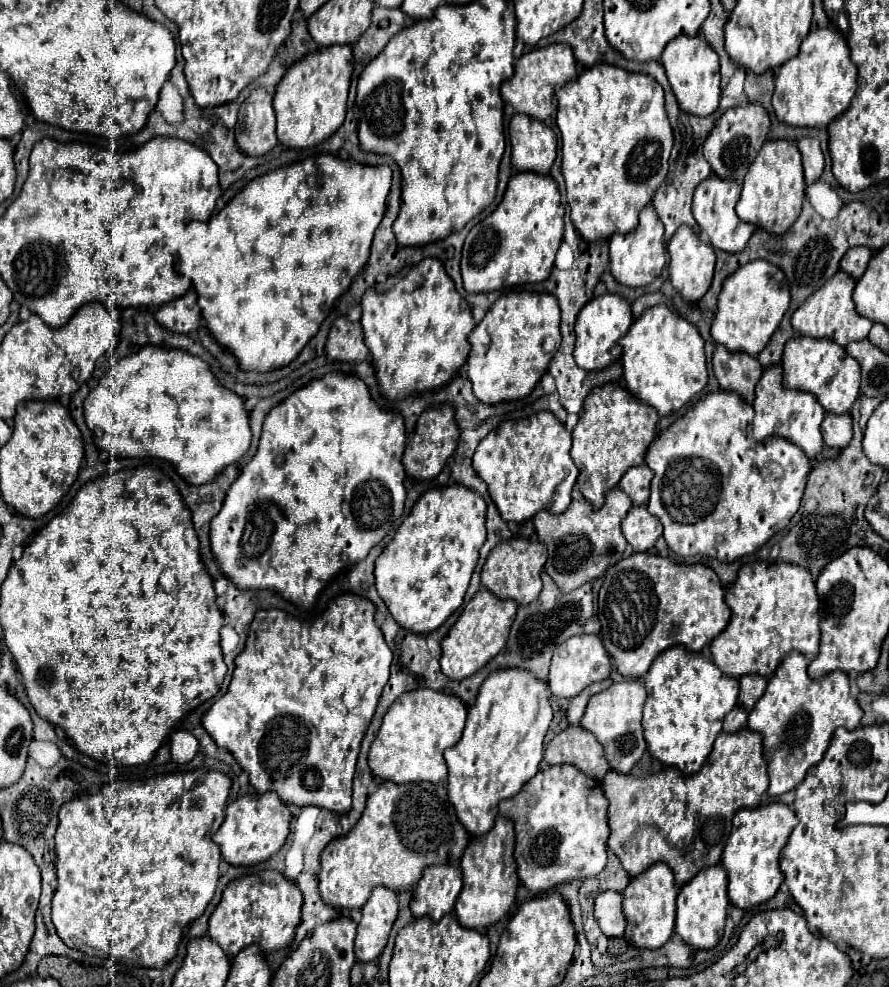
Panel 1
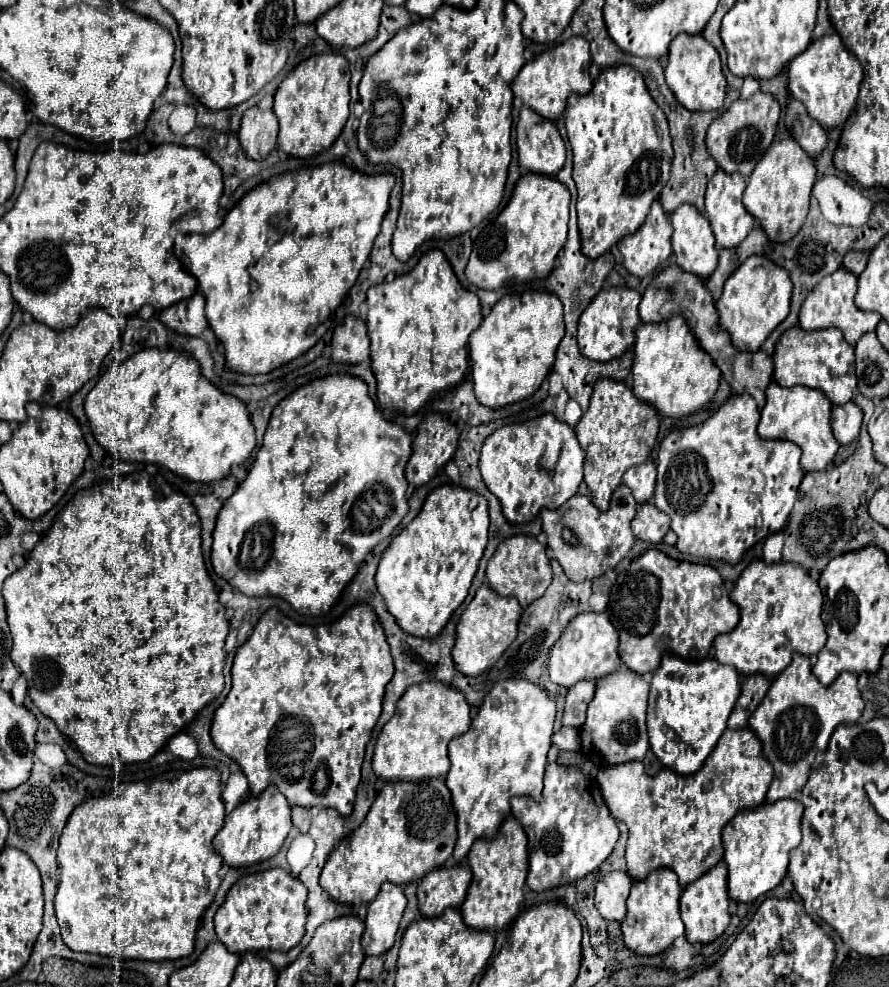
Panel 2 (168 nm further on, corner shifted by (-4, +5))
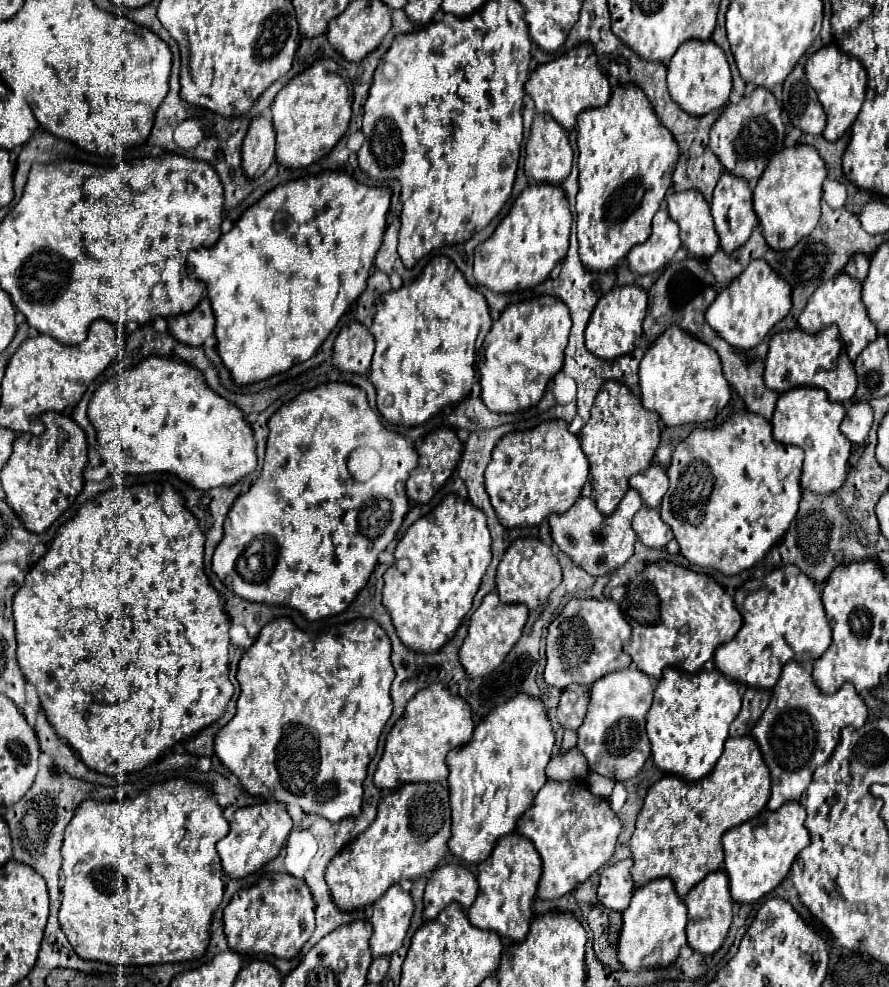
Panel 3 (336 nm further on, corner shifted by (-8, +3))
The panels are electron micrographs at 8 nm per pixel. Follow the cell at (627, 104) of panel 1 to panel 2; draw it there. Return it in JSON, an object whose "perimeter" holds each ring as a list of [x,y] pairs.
{"perimeter":[[[613,66],[613,68],[605,68],[599,78],[593,84],[593,90],[585,96],[573,94],[567,102],[567,110],[565,110],[565,126],[567,126],[567,138],[569,144],[573,148],[573,180],[577,184],[577,222],[579,222],[579,234],[581,234],[581,252],[587,258],[599,258],[601,254],[605,254],[607,250],[611,250],[623,236],[637,232],[647,214],[649,208],[653,204],[653,200],[659,198],[661,188],[667,184],[669,180],[669,168],[671,168],[671,160],[673,160],[673,146],[671,146],[671,136],[669,136],[669,126],[667,126],[667,118],[663,114],[663,110],[653,102],[653,98],[647,92],[647,86],[643,82],[643,76],[631,68],[631,66]]]}

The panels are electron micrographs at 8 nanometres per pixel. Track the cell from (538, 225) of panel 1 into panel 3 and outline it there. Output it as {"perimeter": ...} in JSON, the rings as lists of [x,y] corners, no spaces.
{"perimeter":[[[531,184],[513,202],[509,214],[495,228],[493,236],[475,248],[473,274],[479,286],[491,292],[513,292],[533,288],[549,278],[555,264],[569,250],[571,210],[565,192],[553,184]]]}

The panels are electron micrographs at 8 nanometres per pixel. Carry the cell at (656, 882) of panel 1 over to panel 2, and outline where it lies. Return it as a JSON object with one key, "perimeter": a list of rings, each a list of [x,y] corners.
{"perimeter":[[[659,868],[651,872],[645,880],[633,882],[631,896],[627,900],[627,916],[621,920],[623,942],[635,954],[655,956],[667,950],[675,938],[683,936],[683,920],[679,916],[679,896],[681,886],[677,882],[677,874],[669,868]]]}

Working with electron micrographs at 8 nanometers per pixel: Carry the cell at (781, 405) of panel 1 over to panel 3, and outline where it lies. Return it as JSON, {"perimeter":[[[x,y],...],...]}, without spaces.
{"perimeter":[[[797,386],[783,392],[777,400],[771,420],[773,438],[781,444],[795,444],[805,450],[801,488],[829,494],[837,490],[847,476],[847,458],[851,454],[851,442],[841,434],[839,424],[845,416],[845,408],[839,402],[831,402],[821,388]]]}

